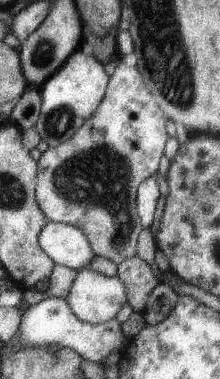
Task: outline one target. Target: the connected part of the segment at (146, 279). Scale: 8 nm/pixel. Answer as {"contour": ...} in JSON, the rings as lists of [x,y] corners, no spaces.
{"contour":[[[137,255],[118,264],[118,277],[126,286],[127,302],[134,311],[145,314],[147,298],[153,288],[161,283],[151,266]]]}

